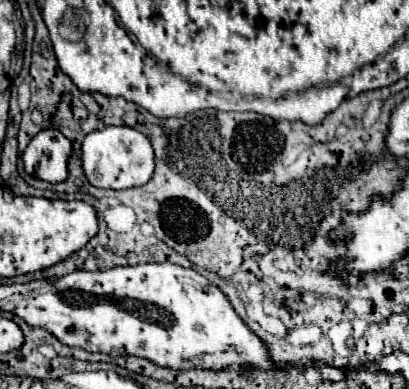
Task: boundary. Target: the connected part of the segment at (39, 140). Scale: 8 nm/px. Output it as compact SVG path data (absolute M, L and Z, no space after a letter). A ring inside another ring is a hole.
M43 129L37 133L23 151L23 167L29 175L49 183L61 183L67 179L67 157L71 155L71 143L57 129Z

